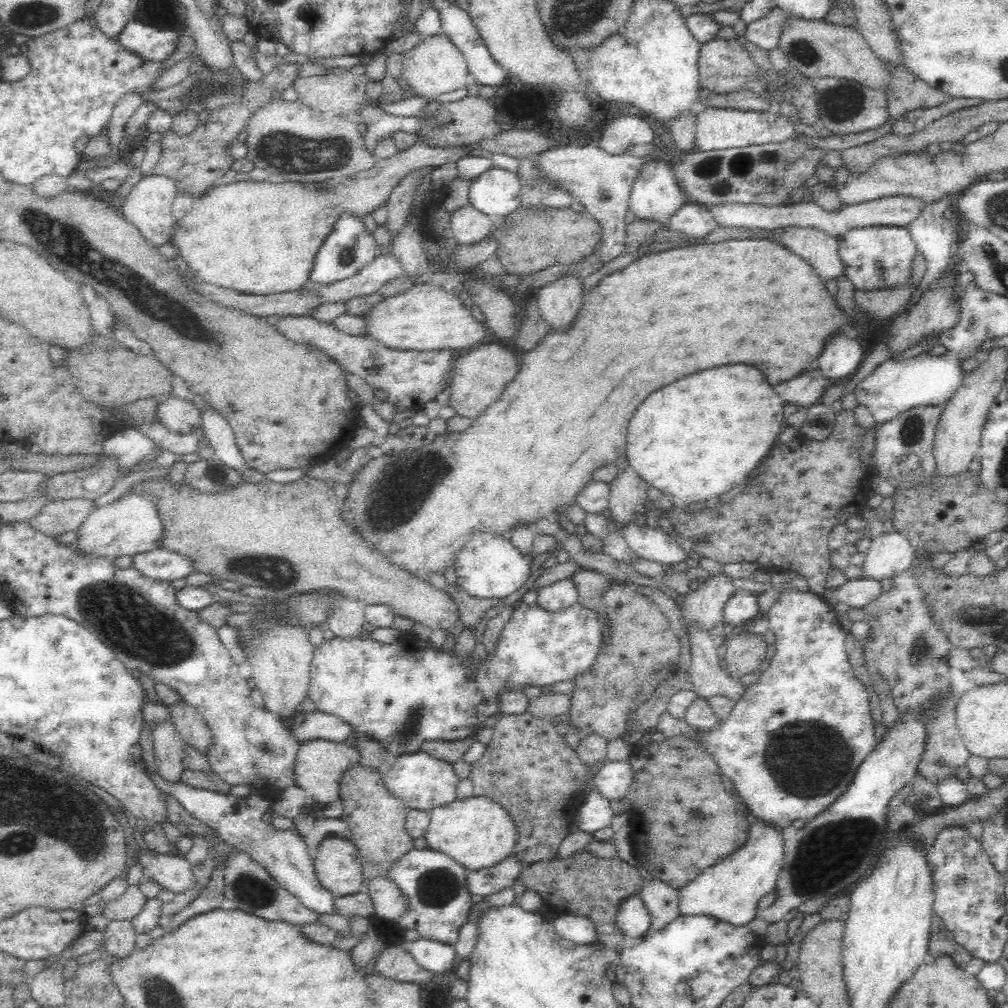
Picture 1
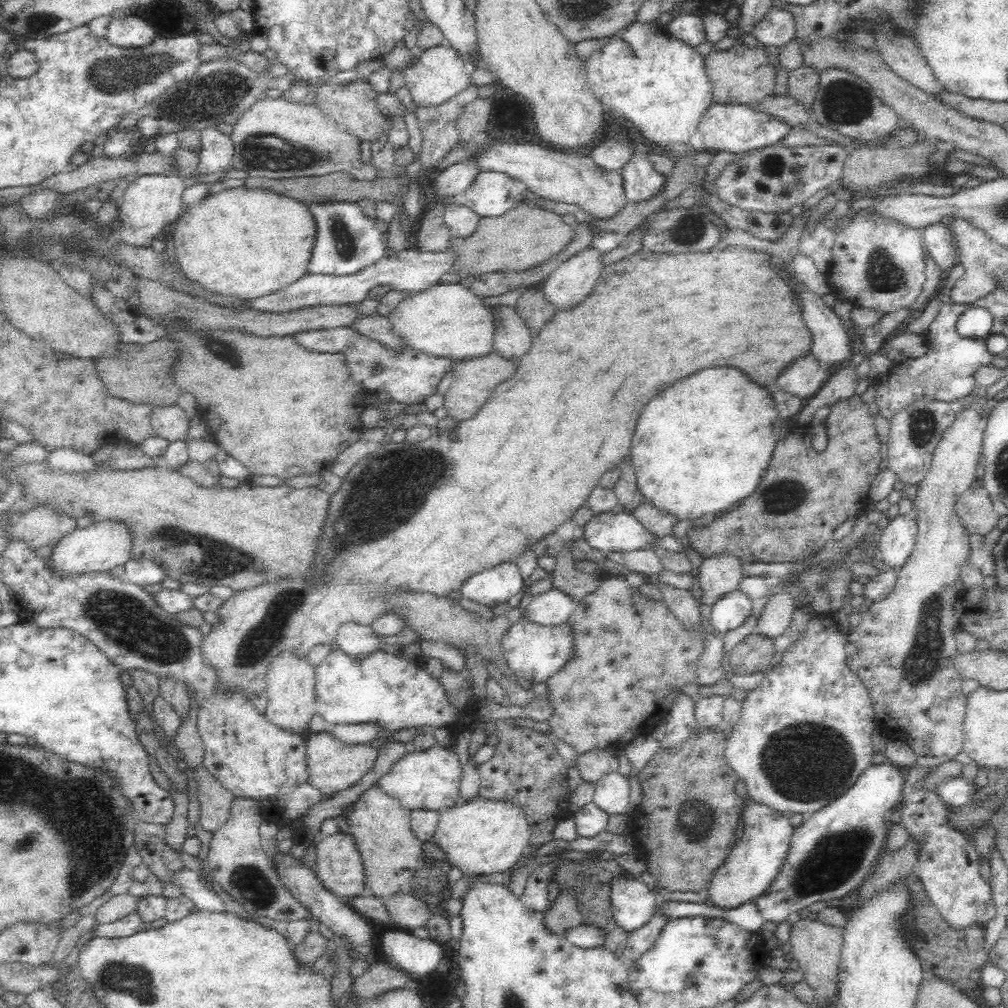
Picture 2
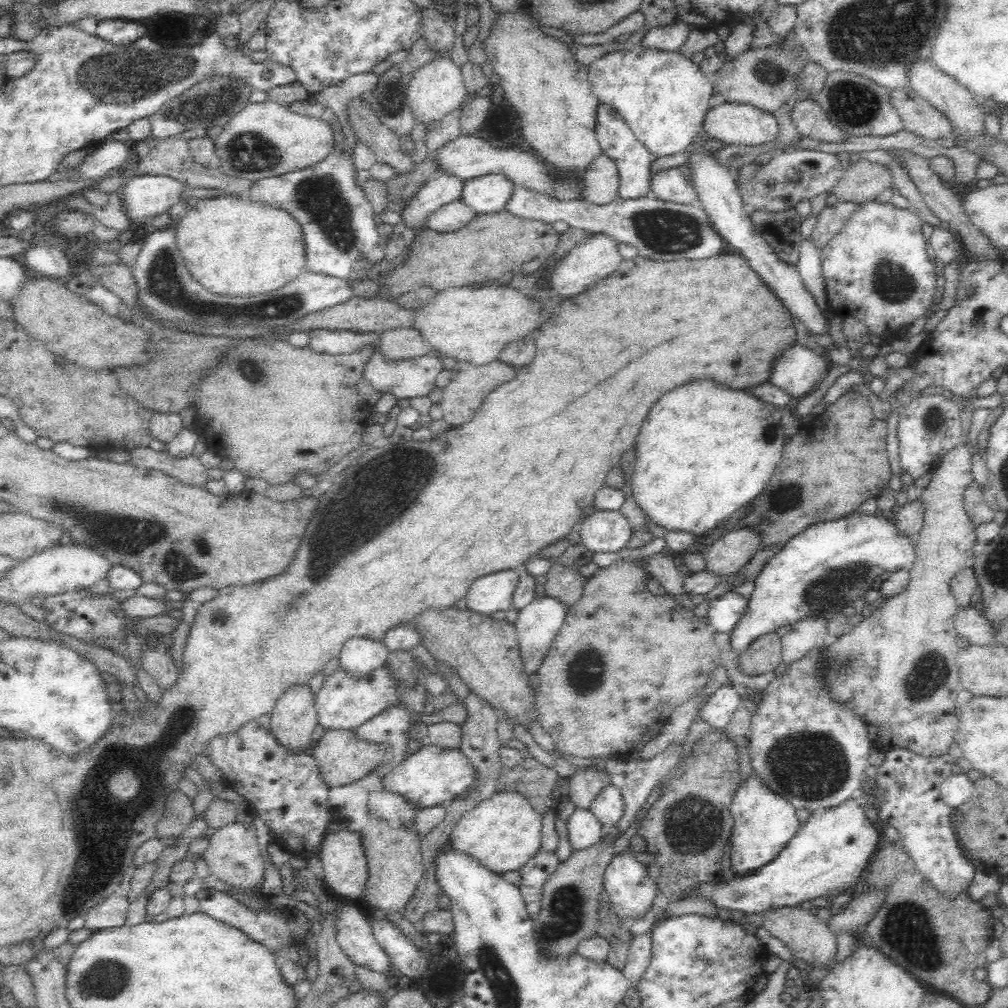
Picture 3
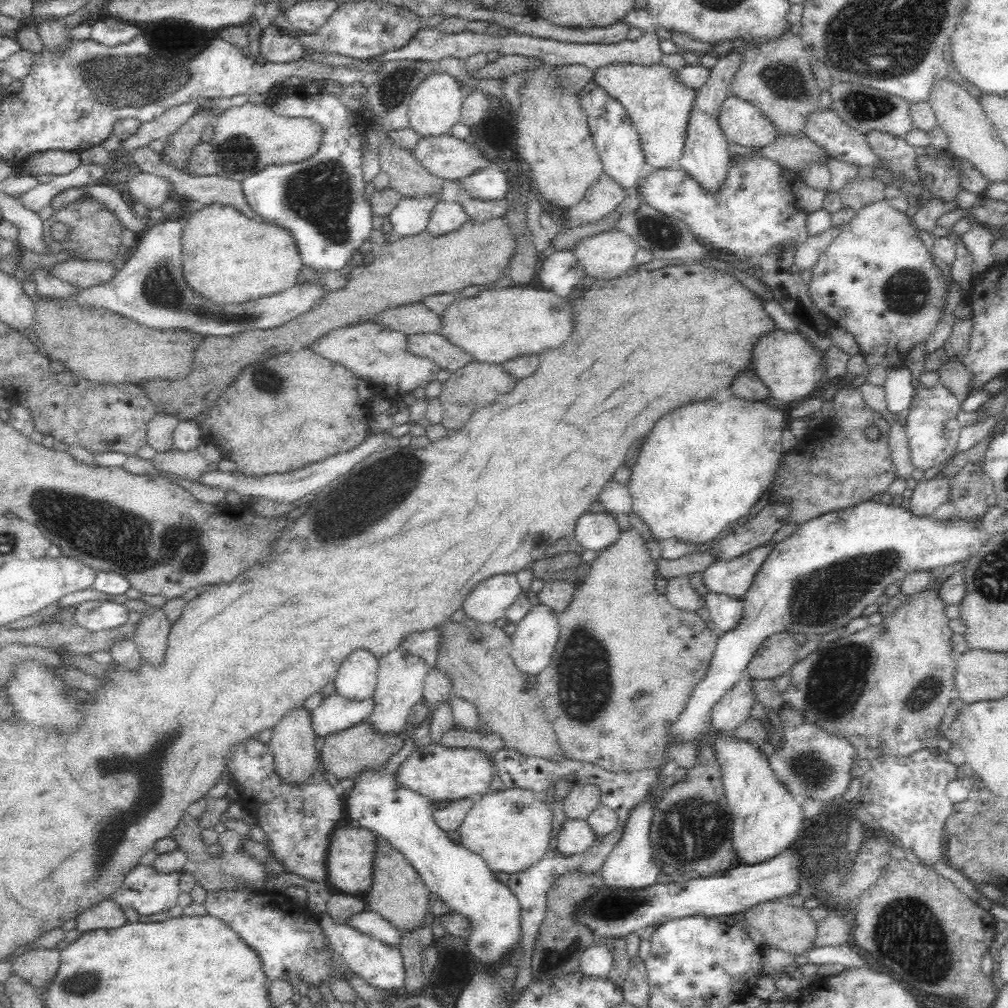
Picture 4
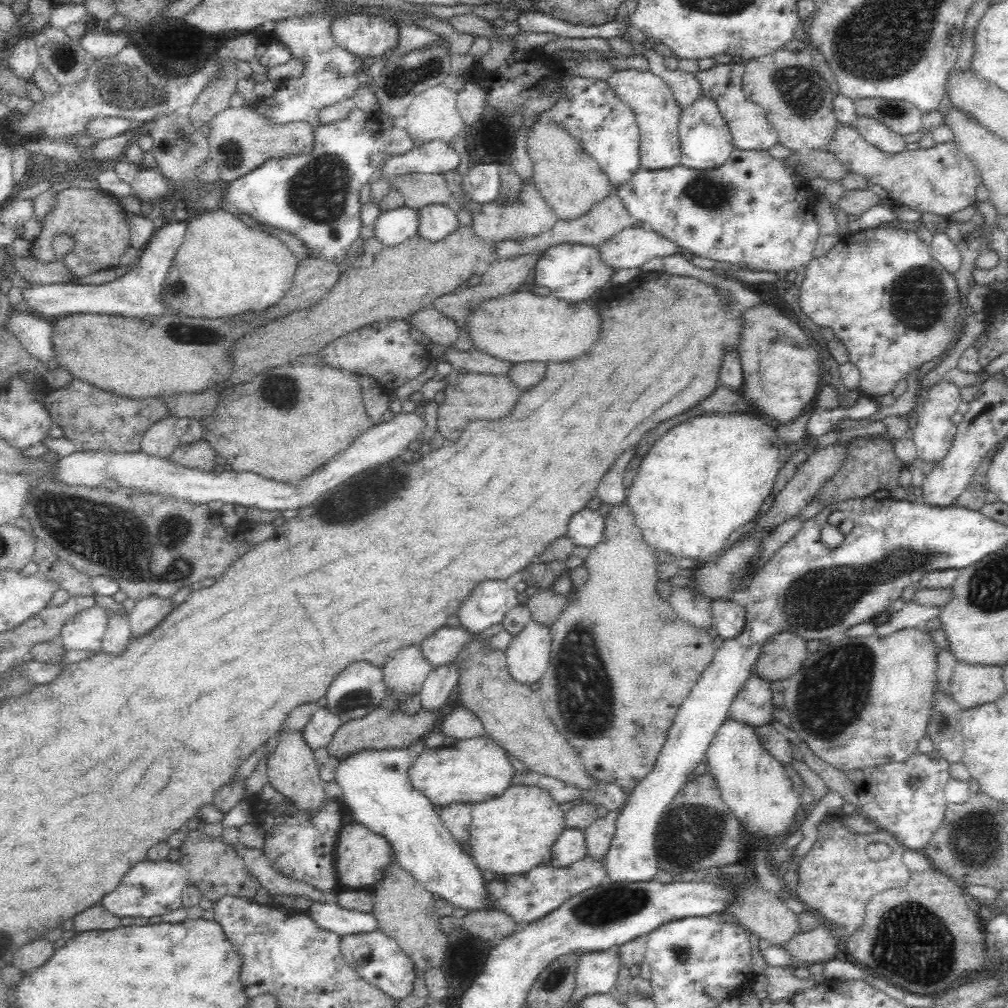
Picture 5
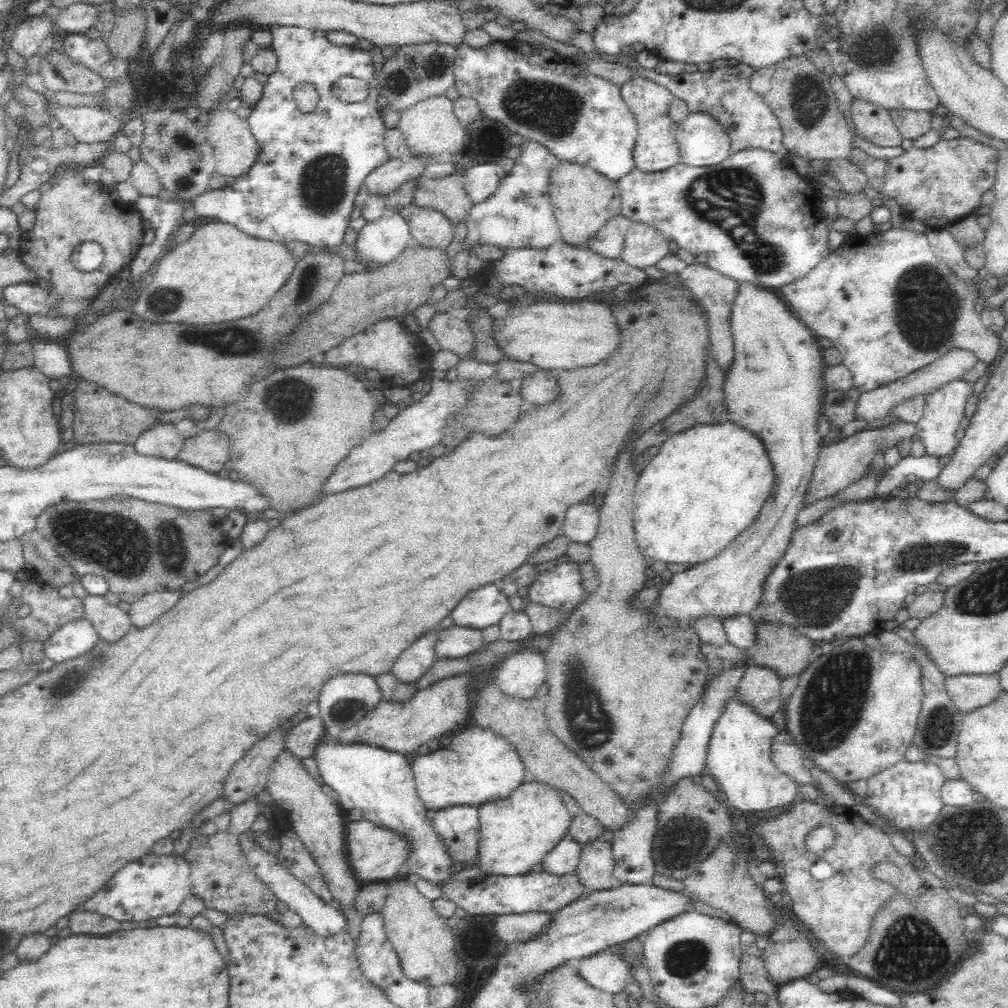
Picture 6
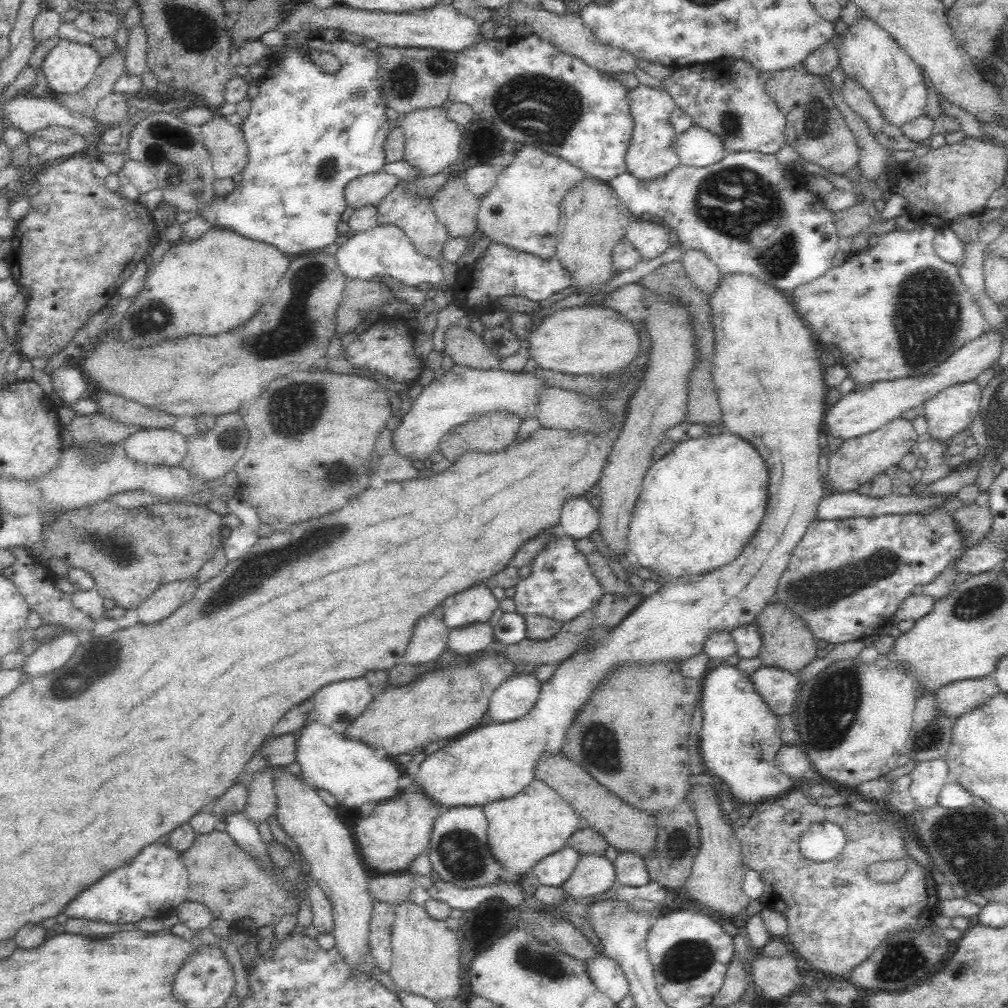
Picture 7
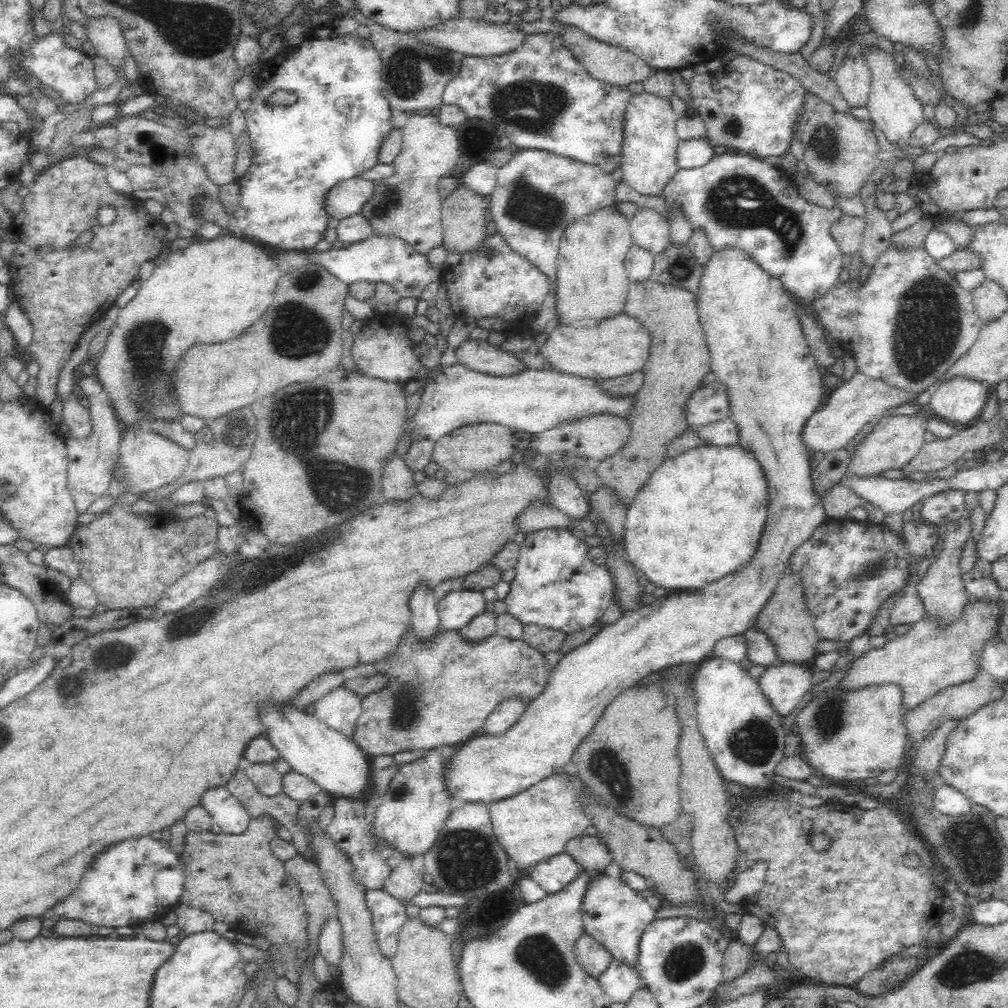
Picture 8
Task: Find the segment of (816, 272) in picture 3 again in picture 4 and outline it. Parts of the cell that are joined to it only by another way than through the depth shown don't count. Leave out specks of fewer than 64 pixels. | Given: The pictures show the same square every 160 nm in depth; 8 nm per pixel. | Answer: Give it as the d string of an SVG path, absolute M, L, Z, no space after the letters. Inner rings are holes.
M829 229L815 236L808 235L797 249L792 272L808 276L838 232L840 229Z

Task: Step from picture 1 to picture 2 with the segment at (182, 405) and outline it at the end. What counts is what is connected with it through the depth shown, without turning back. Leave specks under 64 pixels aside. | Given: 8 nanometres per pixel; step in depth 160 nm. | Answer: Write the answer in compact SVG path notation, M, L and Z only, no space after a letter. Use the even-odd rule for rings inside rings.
M178 403L170 406L156 406L151 413L151 426L156 435L170 442L185 440L190 420Z

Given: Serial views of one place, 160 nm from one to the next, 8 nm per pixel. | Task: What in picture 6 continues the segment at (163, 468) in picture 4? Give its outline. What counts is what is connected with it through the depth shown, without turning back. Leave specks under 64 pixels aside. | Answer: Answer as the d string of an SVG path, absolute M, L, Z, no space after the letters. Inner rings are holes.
M201 430L183 441L177 459L186 464L218 473L229 460L229 440L225 434L212 430Z

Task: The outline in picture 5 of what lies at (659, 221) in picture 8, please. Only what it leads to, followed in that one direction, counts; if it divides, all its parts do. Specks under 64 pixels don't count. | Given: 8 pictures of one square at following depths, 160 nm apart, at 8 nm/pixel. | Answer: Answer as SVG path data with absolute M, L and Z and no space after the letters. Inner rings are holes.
M627 227L596 247L600 263L619 269L642 268L650 258L676 254L677 245L642 227Z

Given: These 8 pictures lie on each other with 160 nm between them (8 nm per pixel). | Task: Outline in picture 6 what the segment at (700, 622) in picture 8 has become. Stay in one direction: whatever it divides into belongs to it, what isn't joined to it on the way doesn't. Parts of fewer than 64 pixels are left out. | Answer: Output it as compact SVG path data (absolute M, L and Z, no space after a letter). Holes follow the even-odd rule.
M742 283L738 292L738 297L734 302L734 308L732 308L732 316L730 316L730 326L732 329L732 336L734 337L734 351L736 352L734 367L731 372L726 375L726 382L724 382L724 398L726 406L726 416L729 420L749 428L750 431L755 432L761 437L762 441L766 445L766 450L769 452L772 464L774 464L774 473L776 473L776 480L774 480L774 488L772 488L771 495L767 498L766 503L763 505L761 512L754 519L754 522L745 528L734 540L731 540L724 549L718 554L711 556L708 560L701 563L696 563L690 566L690 568L674 573L670 581L660 592L660 600L656 602L654 607L660 607L662 613L664 613L664 620L678 621L684 626L690 626L691 620L701 614L714 614L716 617L734 616L738 613L753 614L756 604L758 604L761 595L761 586L766 578L766 575L774 568L774 565L779 561L779 558L784 554L787 544L790 540L790 535L794 532L796 513L802 510L802 497L806 490L808 481L812 476L814 470L814 461L818 456L818 451L821 449L821 437L817 433L817 416L818 410L820 410L822 402L820 402L820 395L822 395L823 386L823 354L822 348L818 346L817 337L811 332L811 330L800 320L792 316L792 312L786 308L785 304L782 304L778 300L778 296L774 296L772 292L766 292L759 286ZM470 726L456 734L448 749L437 749L412 758L411 770L415 787L427 810L443 809L452 805L478 806L508 796L526 781L518 753L508 741L494 733Z

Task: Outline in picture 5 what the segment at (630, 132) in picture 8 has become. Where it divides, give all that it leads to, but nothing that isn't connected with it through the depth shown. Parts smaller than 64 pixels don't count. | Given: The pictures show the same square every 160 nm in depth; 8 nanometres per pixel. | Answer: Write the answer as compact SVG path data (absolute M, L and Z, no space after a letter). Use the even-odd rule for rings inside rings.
M649 68L614 71L605 81L634 111L640 129L640 166L658 170L680 165L682 151L678 126L683 108L677 103L670 85Z

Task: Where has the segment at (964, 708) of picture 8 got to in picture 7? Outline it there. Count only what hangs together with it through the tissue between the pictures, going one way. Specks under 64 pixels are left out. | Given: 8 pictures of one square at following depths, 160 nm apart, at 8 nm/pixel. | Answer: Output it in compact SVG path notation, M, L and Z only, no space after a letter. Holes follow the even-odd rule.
M991 675L954 681L936 690L939 708L953 718L971 712L1000 692Z

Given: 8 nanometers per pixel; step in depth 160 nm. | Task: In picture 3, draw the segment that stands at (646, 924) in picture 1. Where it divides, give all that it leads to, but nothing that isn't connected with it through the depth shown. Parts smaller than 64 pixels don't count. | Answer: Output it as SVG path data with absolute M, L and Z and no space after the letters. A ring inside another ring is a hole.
M629 849L620 854L614 855L612 862L608 864L604 876L604 890L610 896L611 909L622 920L640 920L644 914L650 913L652 902L656 898L658 887L654 881L648 876L646 865L636 862L629 853Z

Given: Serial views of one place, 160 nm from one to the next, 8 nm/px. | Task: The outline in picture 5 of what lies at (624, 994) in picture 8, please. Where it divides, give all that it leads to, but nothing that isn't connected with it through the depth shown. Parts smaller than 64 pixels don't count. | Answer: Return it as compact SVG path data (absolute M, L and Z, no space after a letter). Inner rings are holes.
M618 947L583 952L578 960L575 987L570 1000L580 1001L592 994L604 994L618 982Z

